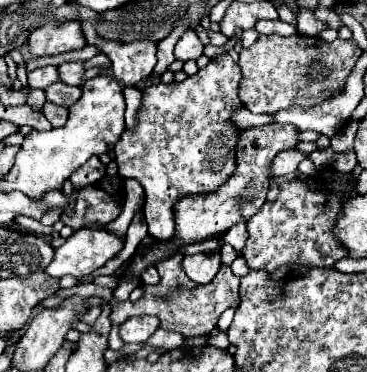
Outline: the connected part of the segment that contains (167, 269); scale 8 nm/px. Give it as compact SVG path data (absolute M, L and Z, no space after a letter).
M174 254L172 258L158 262L158 272L160 272L162 280L156 286L144 286L144 296L138 302L127 300L119 303L114 298L113 290L94 283L79 284L69 289L59 289L56 294L63 298L69 298L73 295L79 295L82 298L98 297L110 302L112 312L109 318L112 324L121 325L133 316L152 315L160 318L160 328L180 332L184 338L210 334L216 328L220 314L228 308L236 308L236 302L240 302L240 298L238 298L240 278L232 274L230 266L220 266L220 272L216 274L214 282L196 284L196 282L188 280L180 262L182 262L182 254Z

